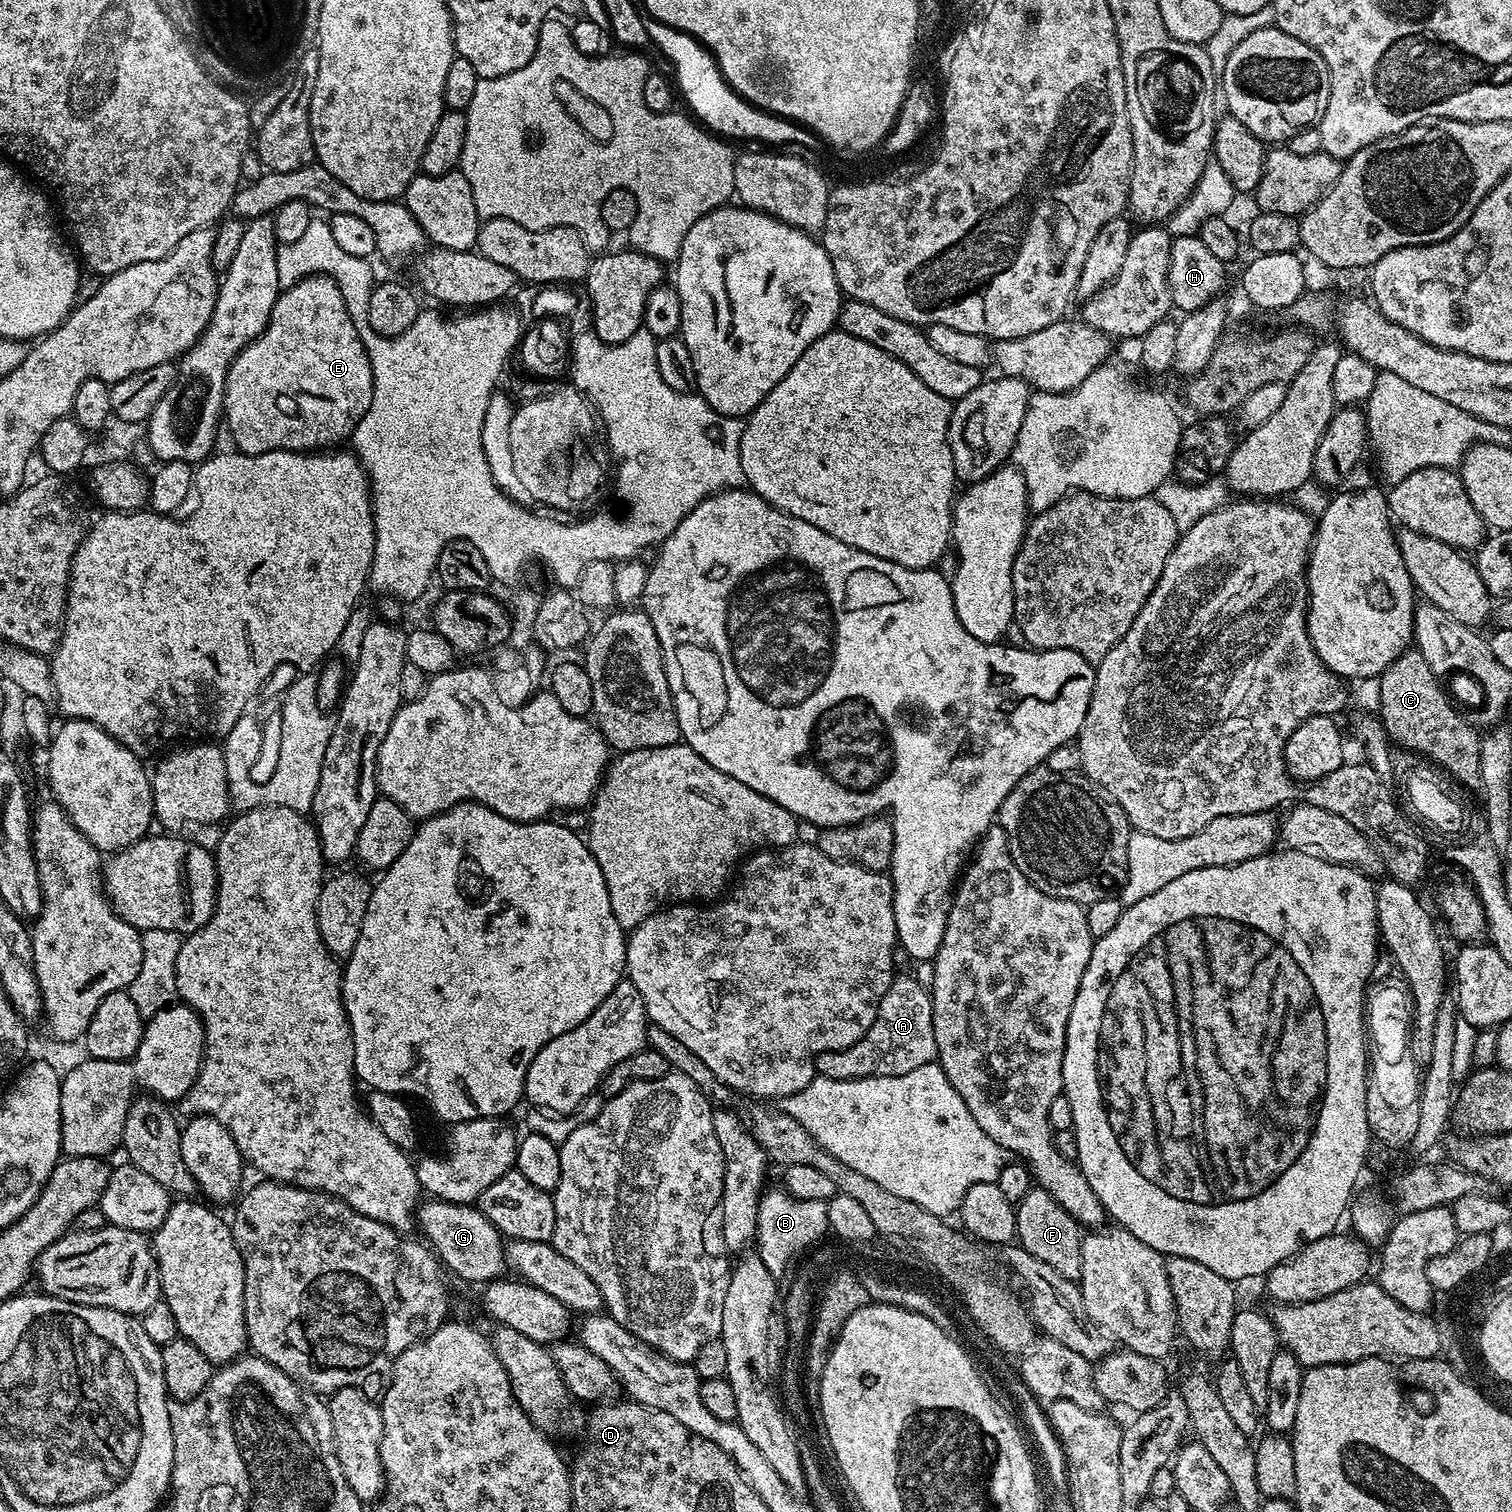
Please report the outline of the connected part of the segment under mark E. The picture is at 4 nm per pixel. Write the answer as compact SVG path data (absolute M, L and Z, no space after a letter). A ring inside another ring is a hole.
M306 275L281 291L264 333L250 341L232 359L224 383L223 419L232 431L237 449L246 454L263 452L312 452L328 450L351 437L358 422L370 410L372 367L355 324L347 313L342 293L330 275Z

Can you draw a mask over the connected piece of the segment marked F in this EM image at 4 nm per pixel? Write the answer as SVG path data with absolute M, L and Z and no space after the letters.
M1038 1186L1029 1188L1028 1193L1015 1205L1016 1240L1038 1262L1046 1262L1050 1270L1058 1270L1062 1278L1079 1281L1082 1274L1082 1225L1054 1199L1049 1192Z

